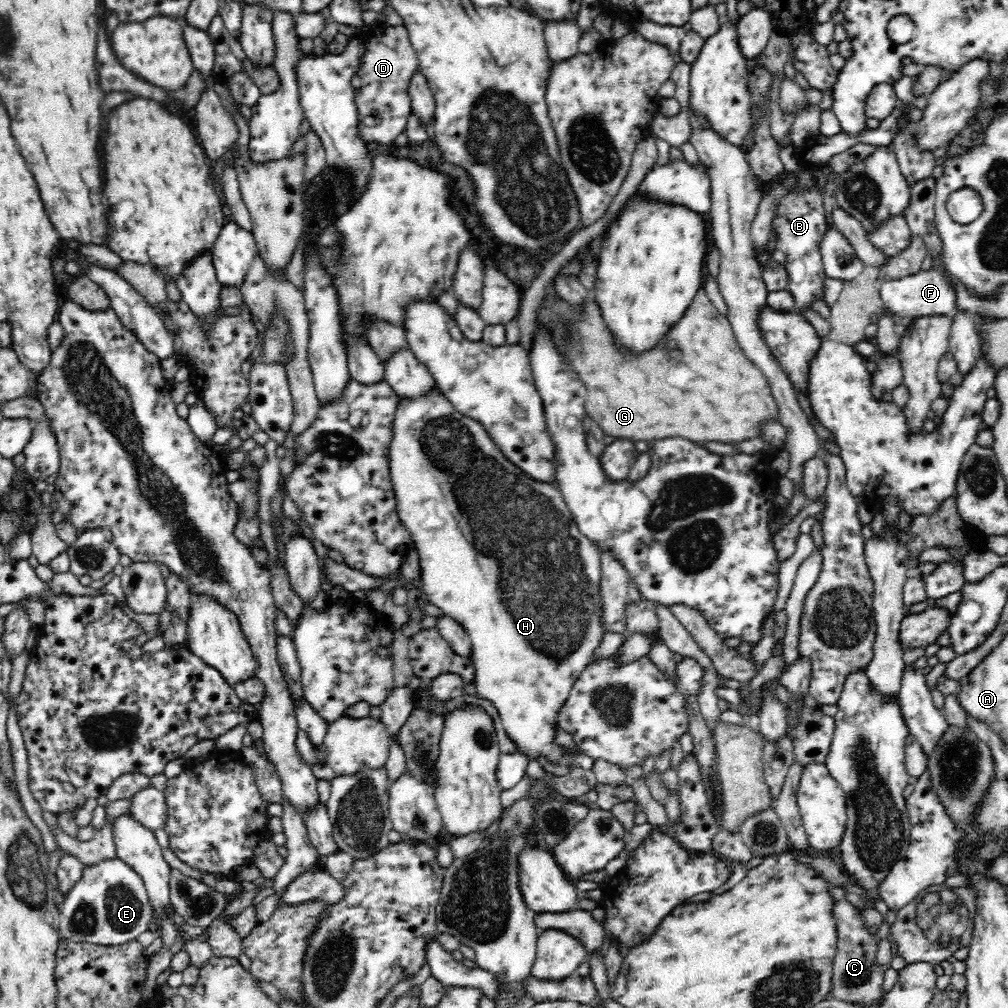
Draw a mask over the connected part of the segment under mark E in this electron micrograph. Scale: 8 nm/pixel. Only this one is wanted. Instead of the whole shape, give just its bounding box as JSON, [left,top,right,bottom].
[59,858,153,946]

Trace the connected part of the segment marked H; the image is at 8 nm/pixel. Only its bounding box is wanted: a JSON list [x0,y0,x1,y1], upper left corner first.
[388,390,605,754]

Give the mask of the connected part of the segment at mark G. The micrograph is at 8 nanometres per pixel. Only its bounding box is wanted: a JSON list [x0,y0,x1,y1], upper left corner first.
[546,289,780,445]

